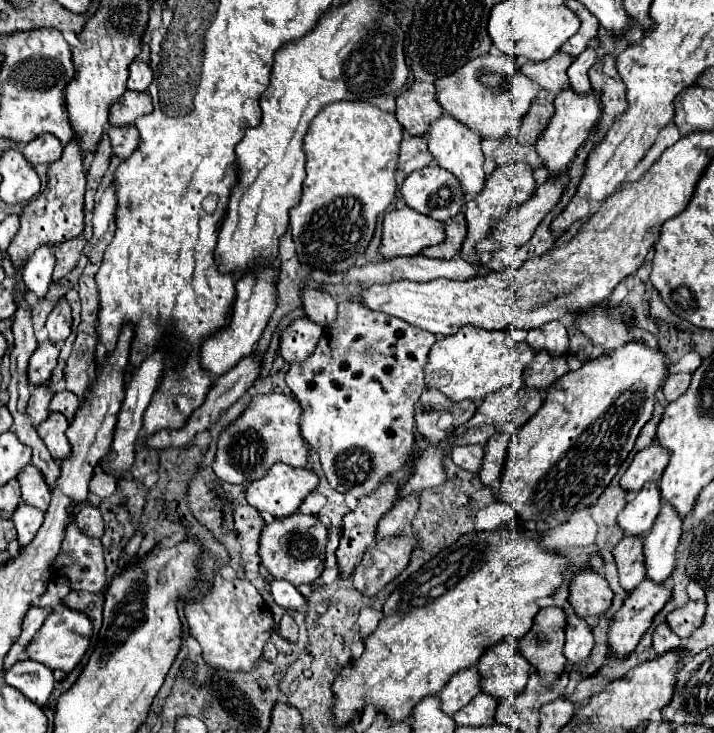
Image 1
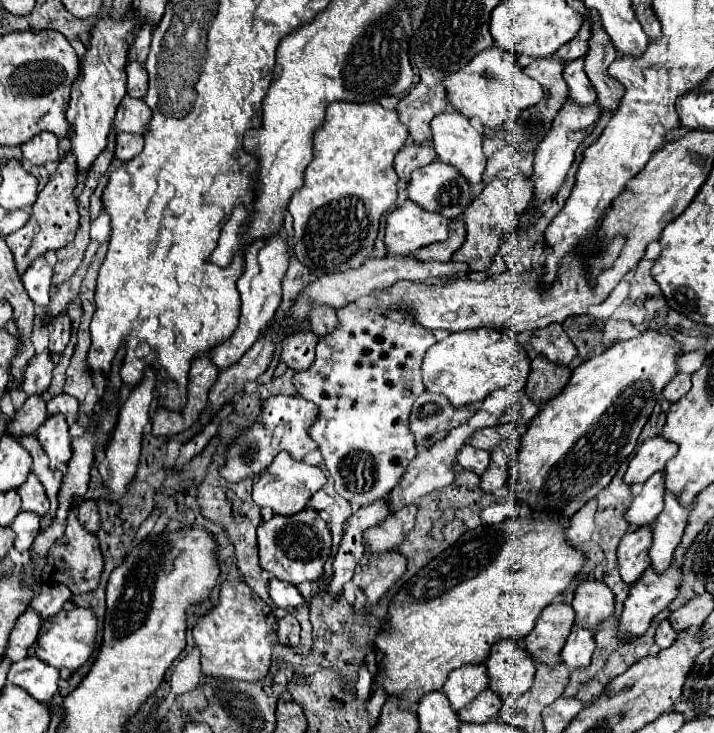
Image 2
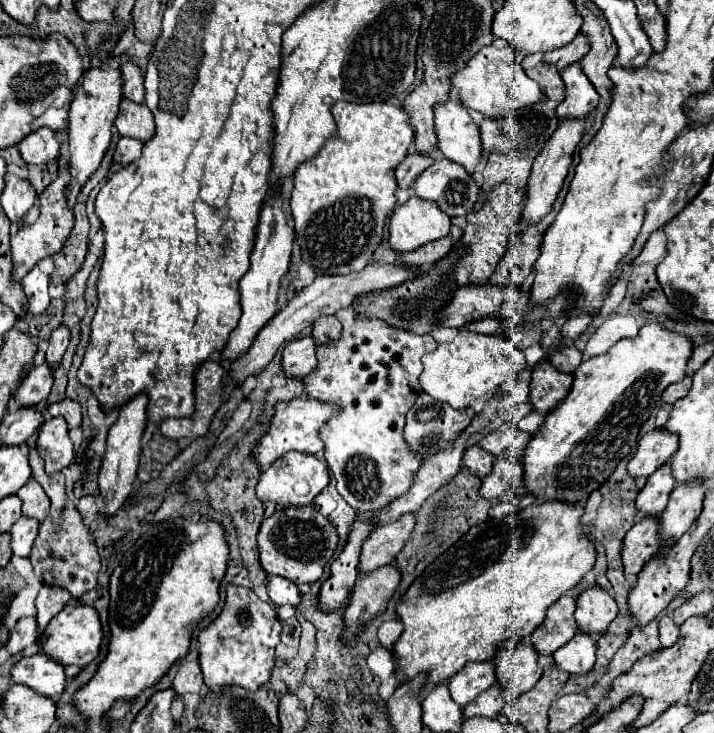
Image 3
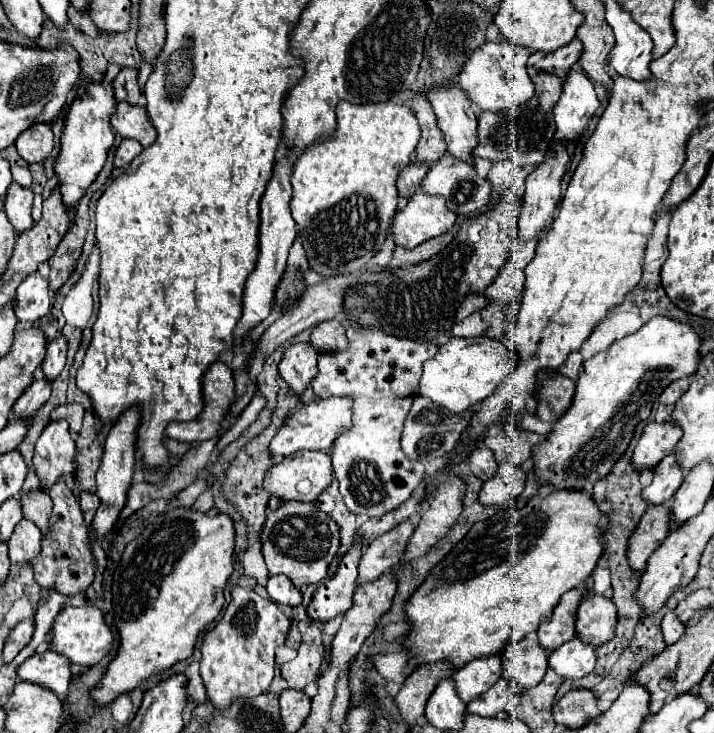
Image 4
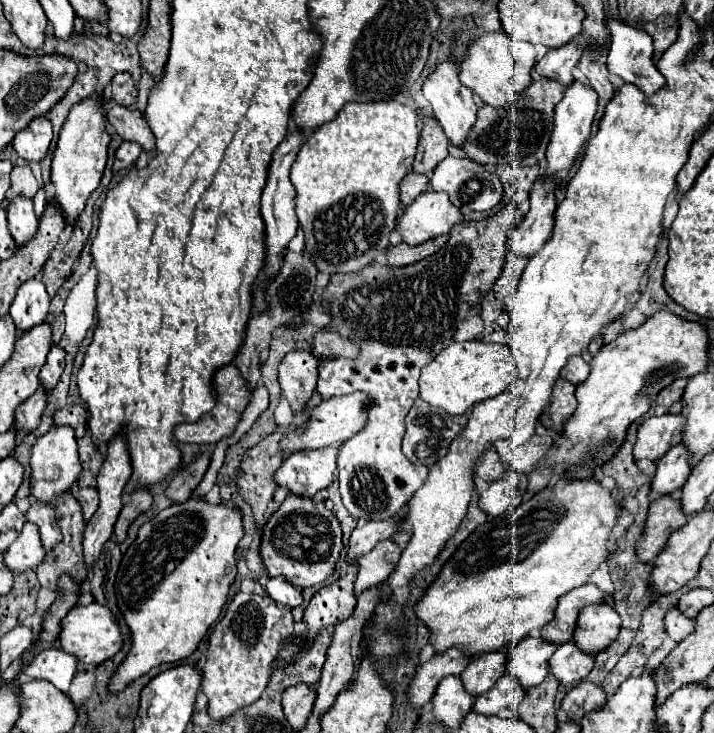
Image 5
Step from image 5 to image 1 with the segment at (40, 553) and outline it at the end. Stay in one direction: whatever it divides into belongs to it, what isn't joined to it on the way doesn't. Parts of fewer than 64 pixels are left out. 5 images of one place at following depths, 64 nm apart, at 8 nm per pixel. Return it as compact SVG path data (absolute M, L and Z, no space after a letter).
M20 504L20 508L16 508L16 516L12 516L12 522L18 532L18 544L20 544L20 548L24 548L28 544L28 540L32 540L36 536L38 528L42 526L44 514L38 508Z

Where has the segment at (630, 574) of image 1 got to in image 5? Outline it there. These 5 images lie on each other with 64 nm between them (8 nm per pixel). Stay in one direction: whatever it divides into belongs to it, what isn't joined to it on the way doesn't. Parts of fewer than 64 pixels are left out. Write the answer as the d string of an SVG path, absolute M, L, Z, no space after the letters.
M676 494L658 496L650 504L644 536L638 542L640 560L654 562L656 556L666 548L670 534L682 528L686 522L688 522L688 516L684 516L680 498L676 498Z

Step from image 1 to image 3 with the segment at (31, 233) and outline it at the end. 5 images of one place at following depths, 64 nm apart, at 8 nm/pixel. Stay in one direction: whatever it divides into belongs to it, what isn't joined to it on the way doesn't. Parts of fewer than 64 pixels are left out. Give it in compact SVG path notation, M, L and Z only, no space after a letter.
M60 170L58 178L38 196L40 218L34 224L30 224L30 226L22 226L12 236L12 240L10 240L10 244L12 244L12 262L14 262L12 280L20 282L38 264L38 260L56 254L62 248L64 238L68 238L68 234L72 230L72 224L74 224L74 214L68 210L66 196L64 196L64 188L68 186L68 180L70 180L68 170Z

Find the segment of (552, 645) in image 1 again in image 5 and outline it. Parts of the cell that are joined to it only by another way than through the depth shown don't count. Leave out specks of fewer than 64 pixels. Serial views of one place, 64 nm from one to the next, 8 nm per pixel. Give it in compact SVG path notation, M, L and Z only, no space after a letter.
M584 584L576 590L560 596L554 620L542 628L544 640L552 640L556 644L570 642L582 608L592 606L592 604L604 604L606 598L608 598L608 592L600 590L596 584Z

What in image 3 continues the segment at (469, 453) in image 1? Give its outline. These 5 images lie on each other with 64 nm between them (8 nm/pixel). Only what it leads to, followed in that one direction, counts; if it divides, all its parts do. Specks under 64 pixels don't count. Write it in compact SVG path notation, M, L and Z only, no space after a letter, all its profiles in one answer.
M470 446L464 456L462 456L462 462L464 466L478 478L486 478L490 472L492 472L492 462L494 462L494 456L486 450L482 450L480 446Z

